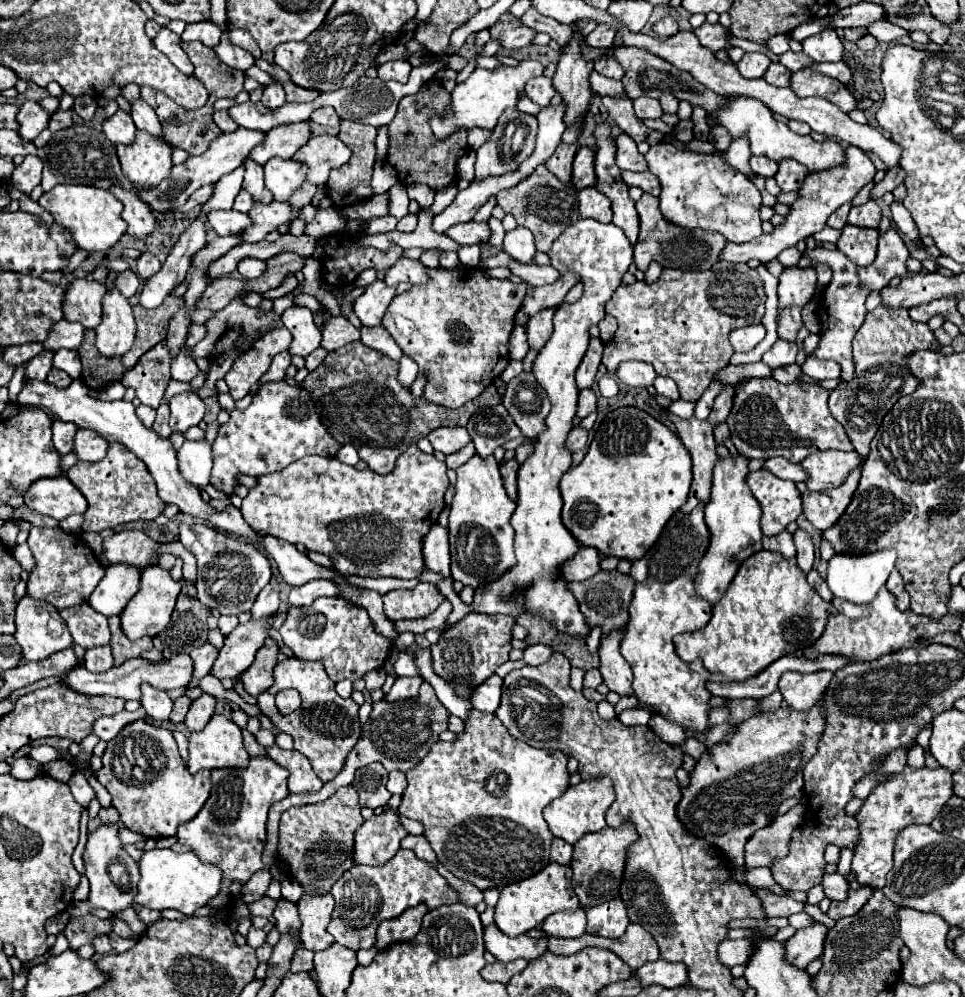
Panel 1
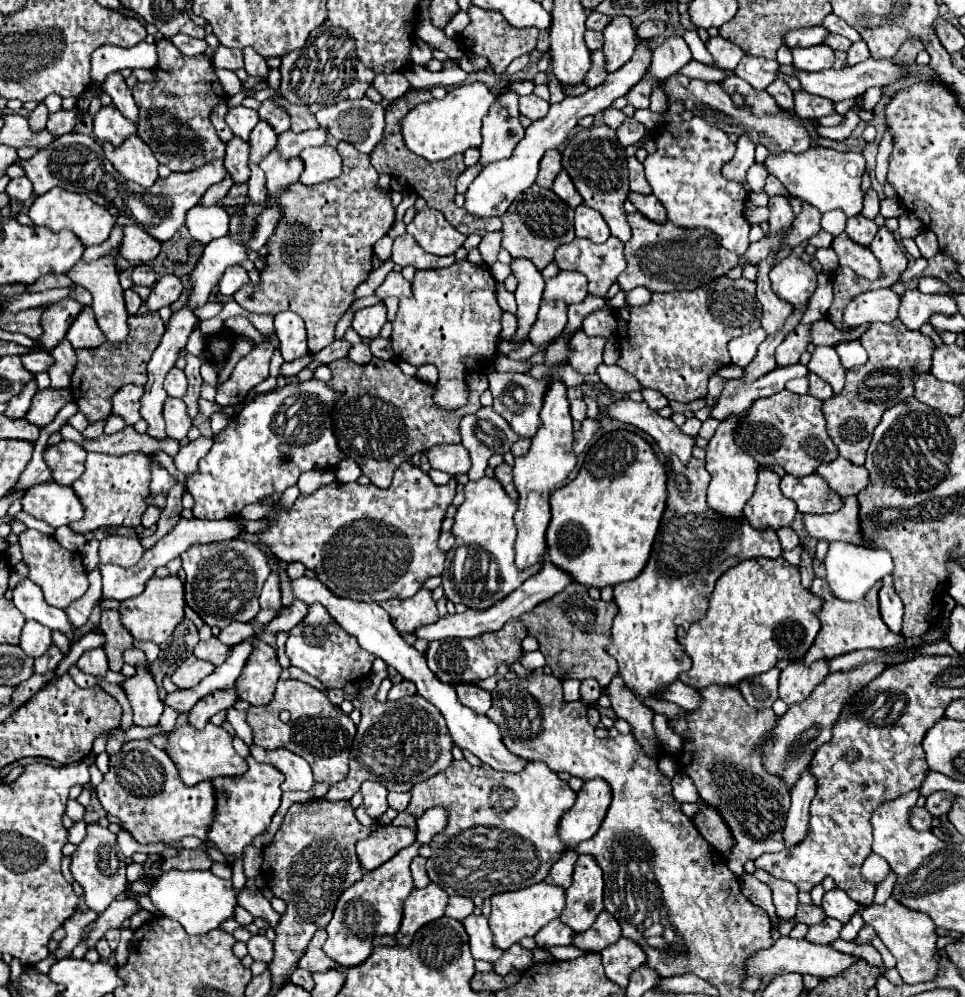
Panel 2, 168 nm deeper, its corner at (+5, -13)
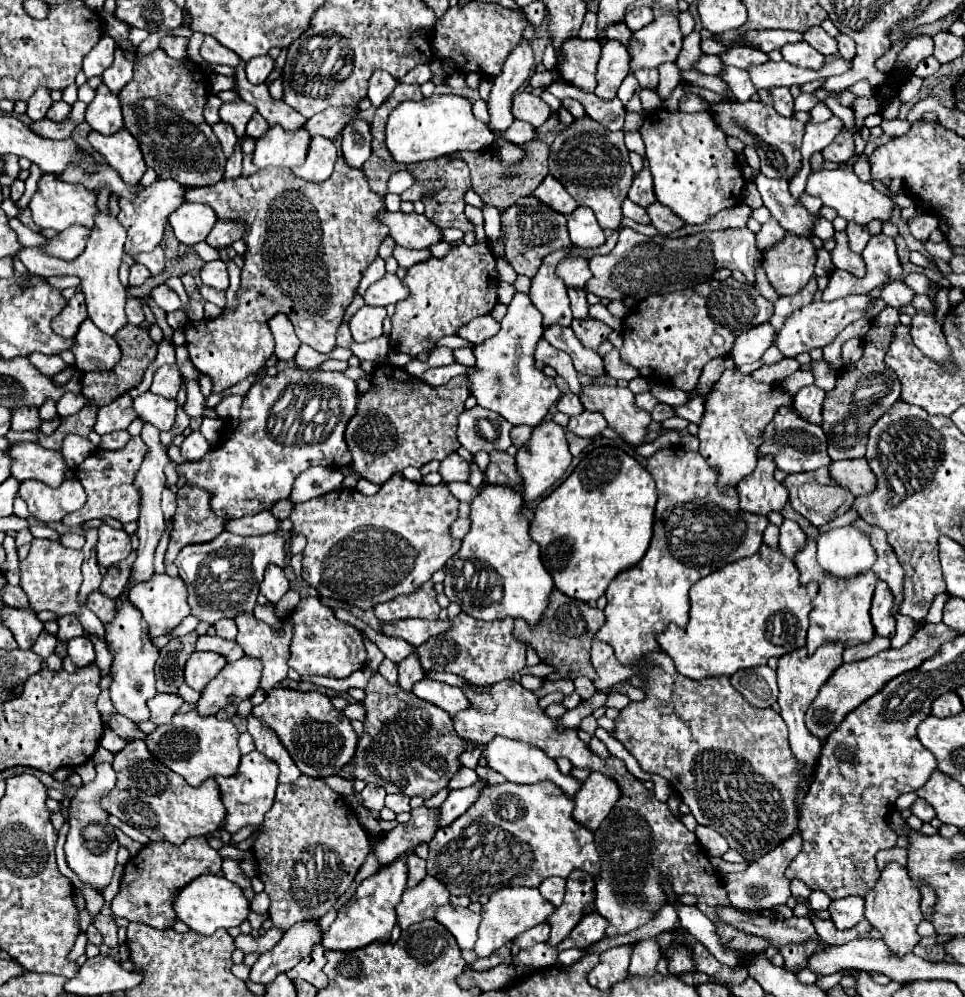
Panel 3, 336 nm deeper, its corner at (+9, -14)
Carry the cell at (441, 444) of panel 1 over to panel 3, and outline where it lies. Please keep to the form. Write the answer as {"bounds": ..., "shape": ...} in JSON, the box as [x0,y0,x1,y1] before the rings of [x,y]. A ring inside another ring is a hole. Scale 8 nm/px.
{"bounds":[440,452,470,482],"shape":[[[456,452],[448,454],[448,458],[444,458],[440,462],[440,476],[444,482],[468,482],[470,480],[470,464],[458,456]]]}

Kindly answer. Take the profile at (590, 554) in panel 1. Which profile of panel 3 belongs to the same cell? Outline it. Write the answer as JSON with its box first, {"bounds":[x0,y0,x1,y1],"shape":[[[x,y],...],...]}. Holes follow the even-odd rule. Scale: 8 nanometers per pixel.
{"bounds":[378,618,450,648],"shape":[[[406,618],[406,620],[392,620],[392,622],[378,622],[380,632],[392,638],[402,638],[414,648],[424,644],[428,638],[442,634],[450,628],[450,620],[416,620],[416,618]]]}

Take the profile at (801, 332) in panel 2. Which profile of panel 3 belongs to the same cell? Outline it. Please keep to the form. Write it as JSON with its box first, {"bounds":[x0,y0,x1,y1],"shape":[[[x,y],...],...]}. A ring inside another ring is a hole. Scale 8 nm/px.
{"bounds":[776,296,870,358],"shape":[[[848,296],[848,298],[840,298],[840,300],[834,300],[834,302],[824,302],[824,300],[818,300],[818,302],[810,302],[808,306],[802,306],[800,310],[792,312],[782,330],[778,332],[776,336],[776,346],[778,350],[788,356],[788,358],[794,358],[796,354],[800,352],[810,352],[812,348],[824,348],[826,344],[830,344],[840,330],[844,330],[848,324],[852,324],[854,320],[858,318],[864,318],[864,312],[870,304],[870,296]]]}

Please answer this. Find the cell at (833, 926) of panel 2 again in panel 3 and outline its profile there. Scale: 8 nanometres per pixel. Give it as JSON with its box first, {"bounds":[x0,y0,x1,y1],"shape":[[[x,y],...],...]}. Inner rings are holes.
{"bounds":[780,942,816,970],"shape":[[[806,942],[806,944],[792,944],[792,946],[784,946],[780,950],[780,954],[784,956],[784,968],[788,970],[802,970],[808,964],[808,958],[816,952],[816,944],[814,942]]]}

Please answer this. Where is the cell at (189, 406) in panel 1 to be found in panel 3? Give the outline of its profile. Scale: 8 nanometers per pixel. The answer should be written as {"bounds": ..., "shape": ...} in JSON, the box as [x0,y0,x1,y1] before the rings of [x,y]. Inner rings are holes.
{"bounds":[132,392,176,430],"shape":[[[144,392],[134,398],[132,408],[142,422],[148,422],[158,430],[170,430],[176,418],[176,402],[160,398],[152,392]]]}

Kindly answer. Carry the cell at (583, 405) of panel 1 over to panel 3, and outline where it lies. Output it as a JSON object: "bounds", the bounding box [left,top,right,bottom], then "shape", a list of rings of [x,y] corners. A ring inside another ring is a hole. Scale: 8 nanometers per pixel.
{"bounds":[556,392,584,416],"shape":[[[568,392],[568,394],[564,394],[560,400],[558,400],[558,404],[556,404],[556,408],[560,410],[560,412],[564,412],[564,414],[568,414],[568,416],[578,416],[582,410],[584,410],[584,406],[582,406],[582,402],[580,402],[580,398],[576,396],[576,394],[572,394],[572,392]]]}

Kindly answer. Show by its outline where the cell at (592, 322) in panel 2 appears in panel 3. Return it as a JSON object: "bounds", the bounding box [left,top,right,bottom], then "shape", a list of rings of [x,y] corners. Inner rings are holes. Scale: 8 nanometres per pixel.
{"bounds":[568,288,588,318],"shape":[[[568,288],[568,298],[572,304],[572,314],[574,318],[588,318],[588,302],[586,302],[586,292],[584,290],[576,290],[576,288]]]}

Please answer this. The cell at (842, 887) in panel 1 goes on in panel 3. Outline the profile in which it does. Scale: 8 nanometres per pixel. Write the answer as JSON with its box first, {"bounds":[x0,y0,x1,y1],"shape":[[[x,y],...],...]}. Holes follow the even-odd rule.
{"bounds":[830,898,864,930],"shape":[[[840,898],[830,902],[830,914],[838,930],[854,928],[864,920],[864,898]]]}

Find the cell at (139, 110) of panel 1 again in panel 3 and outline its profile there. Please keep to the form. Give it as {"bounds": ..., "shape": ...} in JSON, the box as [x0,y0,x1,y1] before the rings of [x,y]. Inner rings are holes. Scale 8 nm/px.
{"bounds":[102,48,134,94],"shape":[[[116,48],[112,66],[110,66],[108,70],[104,70],[104,74],[102,74],[104,84],[106,84],[114,94],[118,94],[118,92],[132,80],[132,66],[134,66],[134,62],[128,60],[120,48]]]}

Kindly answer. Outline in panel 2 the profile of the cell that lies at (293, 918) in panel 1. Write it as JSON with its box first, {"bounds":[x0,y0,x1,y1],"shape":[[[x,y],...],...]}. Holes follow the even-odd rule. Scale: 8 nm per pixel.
{"bounds":[238,887,280,929],"shape":[[[244,887],[244,891],[242,891],[240,897],[238,897],[238,905],[242,905],[244,909],[248,909],[254,917],[262,917],[272,929],[276,929],[276,925],[278,925],[278,921],[280,921],[280,913],[276,913],[276,911],[272,909],[270,901],[264,899],[260,891],[258,891],[258,893],[250,893],[250,891]]]}

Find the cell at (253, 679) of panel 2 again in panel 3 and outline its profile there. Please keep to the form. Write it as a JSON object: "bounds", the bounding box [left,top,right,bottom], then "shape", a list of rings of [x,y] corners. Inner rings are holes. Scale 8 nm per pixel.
{"bounds":[236,614,290,692],"shape":[[[242,614],[236,618],[236,624],[236,642],[240,642],[250,658],[264,662],[260,688],[264,692],[276,688],[276,684],[280,684],[288,672],[286,662],[290,658],[290,638],[278,636],[266,622],[256,620],[252,614]]]}

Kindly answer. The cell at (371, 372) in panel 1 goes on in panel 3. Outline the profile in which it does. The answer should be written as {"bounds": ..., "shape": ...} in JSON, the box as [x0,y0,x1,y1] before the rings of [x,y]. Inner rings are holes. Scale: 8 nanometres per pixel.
{"bounds":[346,364,470,484],"shape":[[[390,364],[376,366],[376,370],[372,372],[372,386],[366,394],[360,394],[358,412],[346,428],[346,442],[352,454],[352,468],[356,468],[362,474],[362,478],[374,484],[384,484],[388,478],[392,478],[408,466],[420,468],[430,460],[444,460],[448,454],[456,452],[460,448],[460,442],[456,438],[458,416],[464,410],[464,400],[470,396],[468,386],[470,384],[466,376],[456,376],[446,386],[432,388],[422,378],[410,376],[404,368]]]}

